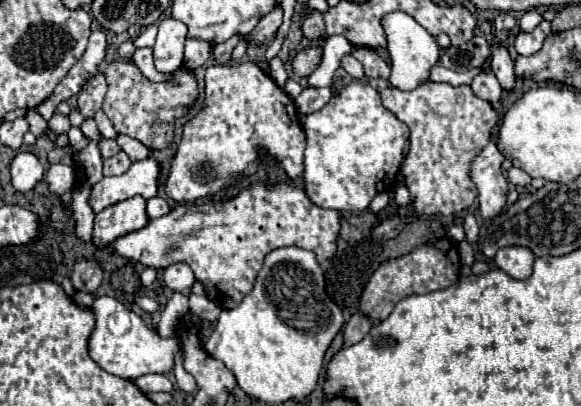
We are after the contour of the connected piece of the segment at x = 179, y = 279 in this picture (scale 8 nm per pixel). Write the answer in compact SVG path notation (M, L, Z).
M173 264L173 266L169 266L165 270L163 282L171 292L179 292L183 296L191 296L191 288L195 284L195 276L193 276L193 272L191 272L191 268L187 264Z

